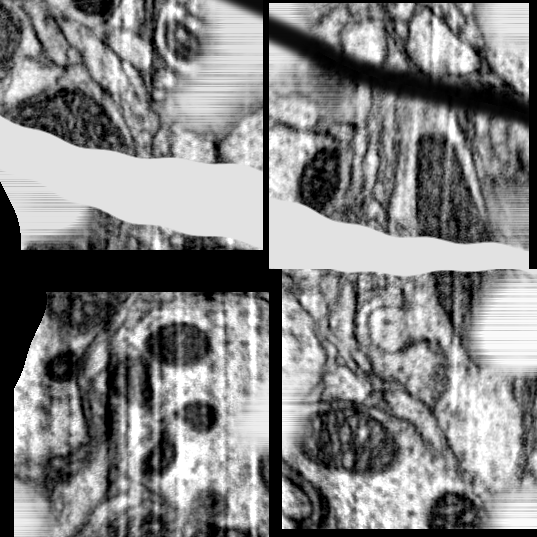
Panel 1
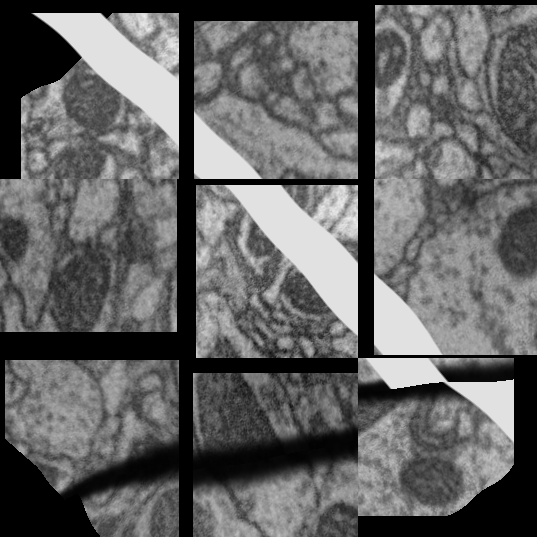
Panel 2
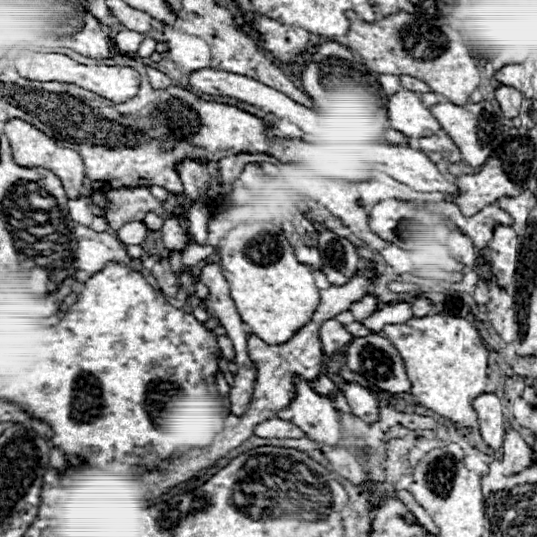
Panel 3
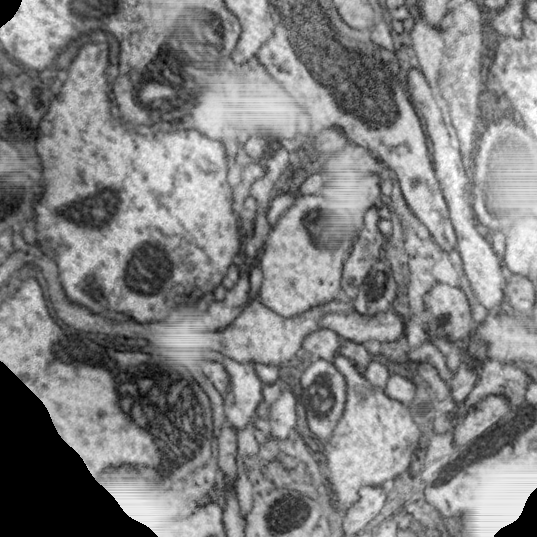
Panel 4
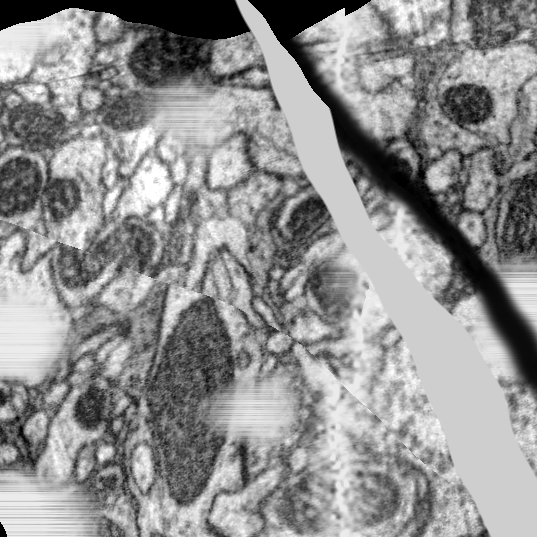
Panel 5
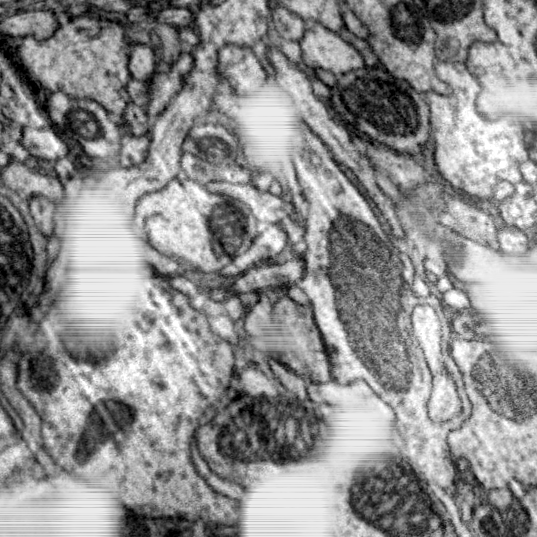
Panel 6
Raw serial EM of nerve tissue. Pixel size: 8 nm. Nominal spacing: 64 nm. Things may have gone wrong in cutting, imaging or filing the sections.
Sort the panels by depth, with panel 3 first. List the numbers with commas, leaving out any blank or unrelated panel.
3, 4, 6, 5, 2, 1

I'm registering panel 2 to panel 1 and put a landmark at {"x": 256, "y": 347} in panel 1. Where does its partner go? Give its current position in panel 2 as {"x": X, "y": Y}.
{"x": 461, "y": 289}

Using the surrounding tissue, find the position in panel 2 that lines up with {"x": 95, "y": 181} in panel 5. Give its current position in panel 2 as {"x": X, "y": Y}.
{"x": 42, "y": 207}

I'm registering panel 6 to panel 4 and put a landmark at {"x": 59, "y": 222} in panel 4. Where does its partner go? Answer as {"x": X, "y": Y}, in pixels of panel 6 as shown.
{"x": 78, "y": 442}

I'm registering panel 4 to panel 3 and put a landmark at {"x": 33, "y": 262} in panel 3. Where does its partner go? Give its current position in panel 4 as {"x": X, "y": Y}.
{"x": 162, "y": 73}

